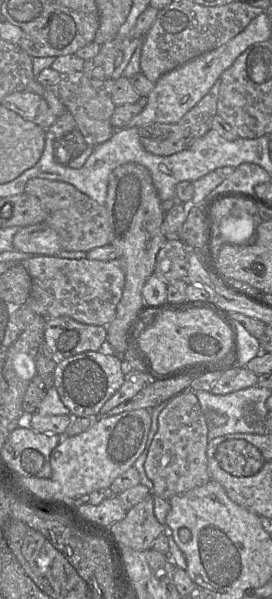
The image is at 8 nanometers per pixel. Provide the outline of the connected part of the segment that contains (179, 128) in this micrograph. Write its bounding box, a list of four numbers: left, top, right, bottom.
[139,76,221,156]

